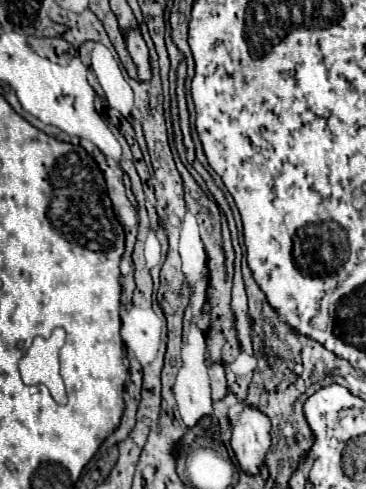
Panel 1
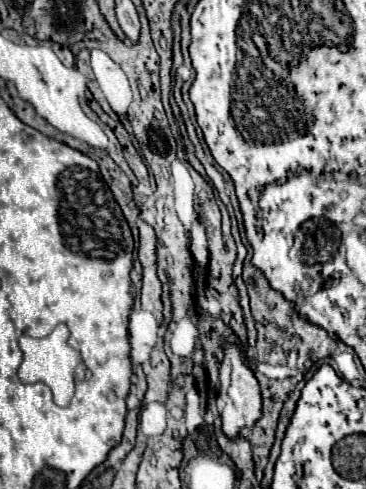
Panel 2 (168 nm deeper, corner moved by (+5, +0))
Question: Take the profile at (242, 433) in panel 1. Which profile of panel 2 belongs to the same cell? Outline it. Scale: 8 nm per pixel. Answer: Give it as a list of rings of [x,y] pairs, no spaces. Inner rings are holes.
[[[225,341],[223,343],[225,357],[219,367],[219,405],[221,405],[221,417],[223,417],[223,431],[229,437],[237,437],[243,427],[253,427],[261,413],[261,391],[259,383],[251,371],[251,367],[243,361],[239,343]]]

